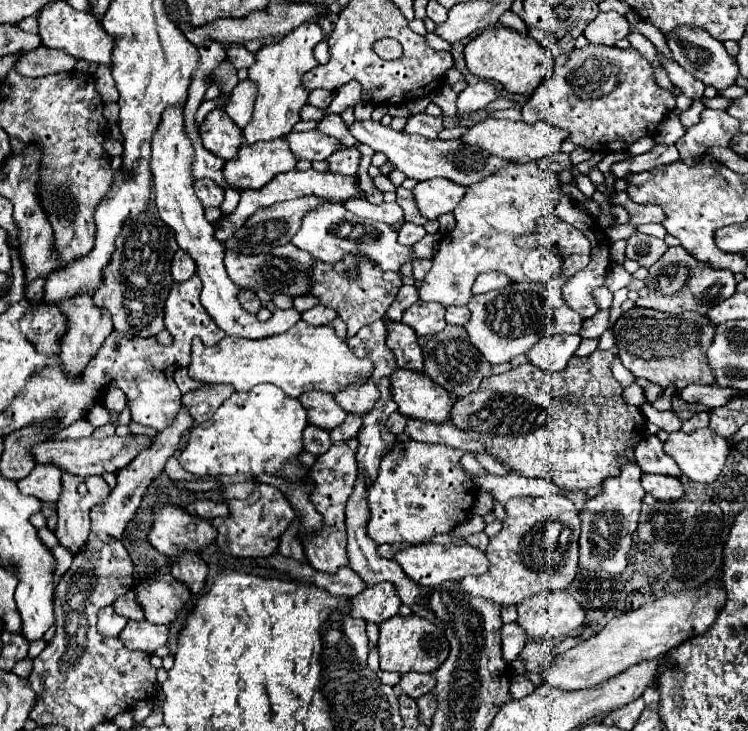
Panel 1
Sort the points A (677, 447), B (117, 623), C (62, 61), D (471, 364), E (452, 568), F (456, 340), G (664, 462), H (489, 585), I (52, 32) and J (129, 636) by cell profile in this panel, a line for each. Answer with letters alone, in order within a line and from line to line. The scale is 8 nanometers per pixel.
A
B
C
D F
E
G
H
I
J

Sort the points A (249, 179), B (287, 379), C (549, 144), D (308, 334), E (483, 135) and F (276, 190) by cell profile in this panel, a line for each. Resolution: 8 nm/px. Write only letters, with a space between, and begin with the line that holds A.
A
B D
C E
F

